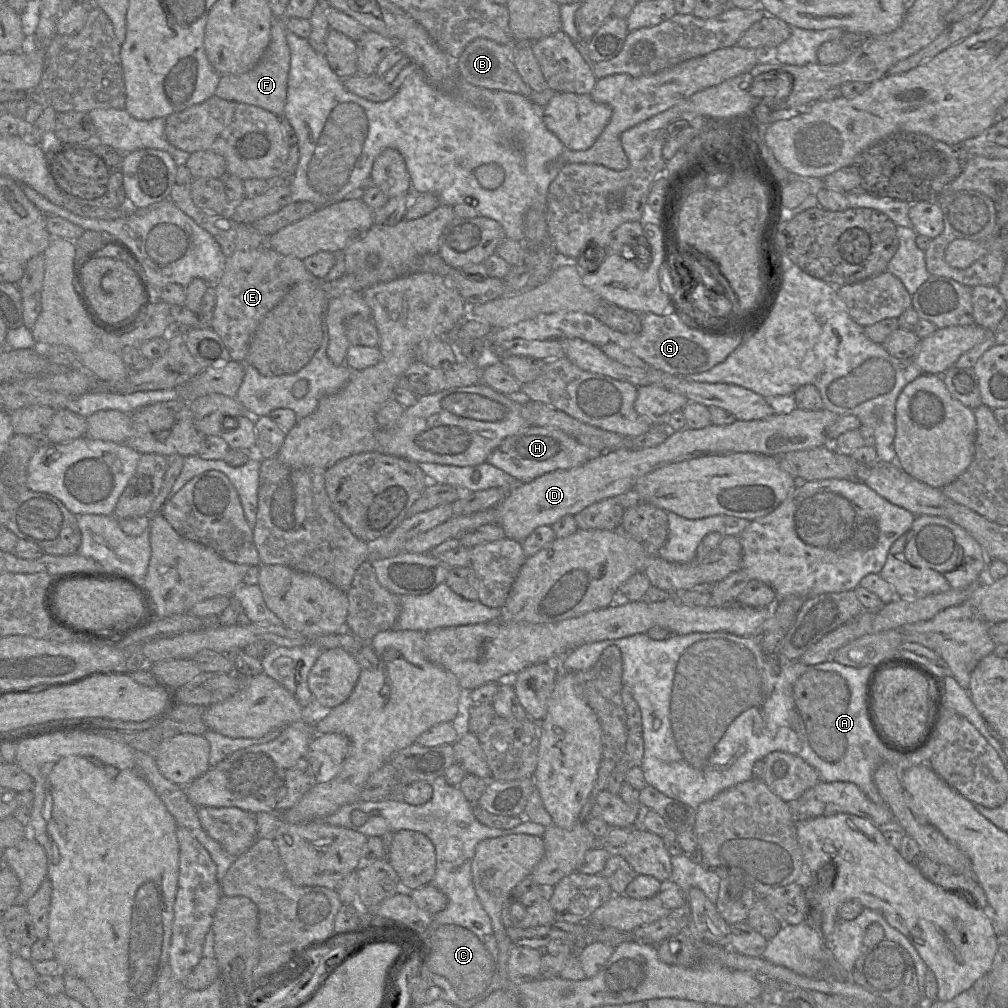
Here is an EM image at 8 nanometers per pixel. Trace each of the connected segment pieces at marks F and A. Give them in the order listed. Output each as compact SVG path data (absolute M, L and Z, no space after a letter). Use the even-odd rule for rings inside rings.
M274 19L269 46L258 64L244 74L221 76L214 95L226 101L254 105L284 117L291 58L286 33L286 20Z
M727 632L671 634L664 640L652 640L645 633L638 633L574 648L562 657L562 672L591 668L603 650L613 645L621 651L622 684L630 690L641 710L644 742L641 769L645 781L666 796L694 809L724 789L752 779L753 764L772 751L799 756L818 772L820 781L854 783L875 803L883 803L873 782L879 764L891 763L900 771L915 764L929 766L932 739L917 753L896 753L882 745L868 722L865 690L874 665L855 668L833 659L817 665L804 665L778 655L766 656L759 637Z

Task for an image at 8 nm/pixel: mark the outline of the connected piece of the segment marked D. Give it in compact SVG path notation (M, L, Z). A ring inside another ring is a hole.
M795 408L788 414L773 414L760 420L742 421L736 419L735 422L727 425L715 425L712 423L702 429L690 429L686 426L686 428L679 431L670 431L666 440L654 447L643 449L616 449L602 453L599 457L577 467L555 470L541 475L531 482L516 484L506 497L495 507L496 524L502 527L506 538L522 542L539 526L552 526L563 516L575 515L591 504L626 493L633 488L638 478L667 464L704 456L741 452L780 456L792 451L809 450L825 446L829 444L827 429L838 417L837 414L826 409L802 410Z

